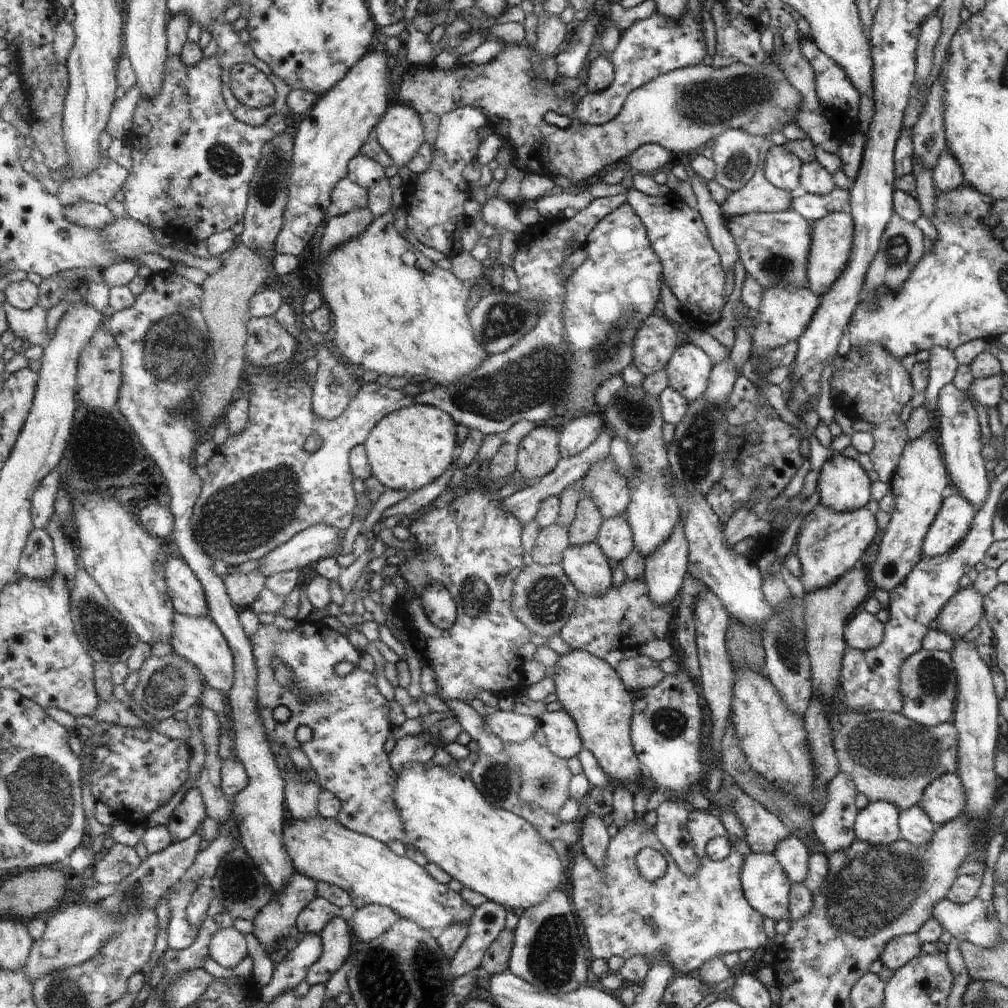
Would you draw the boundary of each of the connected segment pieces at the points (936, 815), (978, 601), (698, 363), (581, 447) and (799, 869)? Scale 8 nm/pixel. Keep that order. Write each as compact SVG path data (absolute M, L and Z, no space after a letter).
M942 774L928 784L918 802L919 808L936 825L953 820L965 806L965 794L956 774Z
M973 584L959 590L939 610L935 624L953 640L966 640L969 630L977 626L983 616L982 596Z
M695 343L681 344L667 365L670 386L678 390L689 402L699 400L705 392L712 360Z
M587 414L563 422L560 429L560 450L562 458L573 458L587 450L599 438L606 427L595 414Z
M789 834L787 838L779 840L775 844L775 850L773 850L772 855L791 883L803 884L805 874L807 874L809 852L806 846L799 842L798 838Z

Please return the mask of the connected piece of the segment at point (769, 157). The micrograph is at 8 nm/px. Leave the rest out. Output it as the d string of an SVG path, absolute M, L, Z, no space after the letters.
M773 145L765 152L763 174L775 188L791 192L798 183L799 159L782 145Z

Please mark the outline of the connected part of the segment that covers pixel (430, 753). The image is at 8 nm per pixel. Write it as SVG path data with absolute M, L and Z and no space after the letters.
M407 735L396 741L393 750L390 752L390 762L393 768L403 774L407 764L427 764L436 753L438 745L433 742L425 742L417 735Z

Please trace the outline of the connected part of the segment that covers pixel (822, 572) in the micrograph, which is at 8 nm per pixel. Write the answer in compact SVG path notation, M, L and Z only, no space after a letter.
M817 502L813 508L803 515L794 543L794 552L801 570L799 582L806 592L827 588L835 580L854 568L855 563L865 555L868 544L874 539L877 526L875 519L867 508L859 508L851 512L835 512Z

